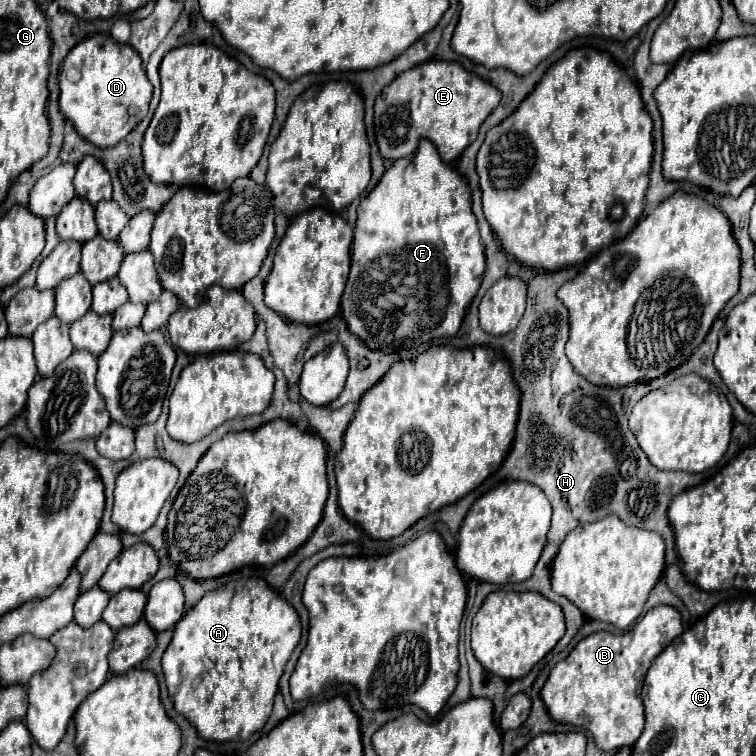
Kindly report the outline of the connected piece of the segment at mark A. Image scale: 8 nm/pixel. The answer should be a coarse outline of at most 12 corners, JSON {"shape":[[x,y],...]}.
{"shape":[[264,578],[204,594],[162,656],[206,740],[248,740],[298,646]]}

